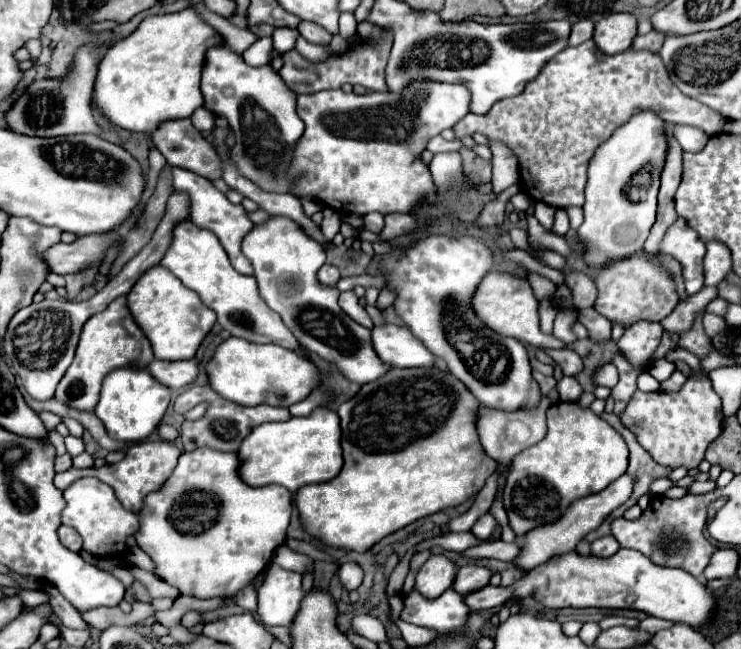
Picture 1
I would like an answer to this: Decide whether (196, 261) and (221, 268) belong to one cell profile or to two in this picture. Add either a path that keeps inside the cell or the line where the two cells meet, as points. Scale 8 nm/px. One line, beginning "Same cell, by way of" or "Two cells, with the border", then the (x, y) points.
Same cell, by way of (210, 263)

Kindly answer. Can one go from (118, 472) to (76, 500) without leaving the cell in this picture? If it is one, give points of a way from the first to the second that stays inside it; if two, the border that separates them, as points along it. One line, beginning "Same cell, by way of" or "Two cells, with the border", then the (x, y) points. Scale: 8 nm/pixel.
Two cells, with the border (63, 492), (69, 485), (83, 477), (96, 477), (113, 488), (117, 499), (127, 511), (136, 513), (138, 516)

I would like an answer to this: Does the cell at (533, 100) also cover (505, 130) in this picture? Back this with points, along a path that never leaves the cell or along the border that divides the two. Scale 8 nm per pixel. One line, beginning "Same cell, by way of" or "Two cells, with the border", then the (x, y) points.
Same cell, by way of (516, 114)

